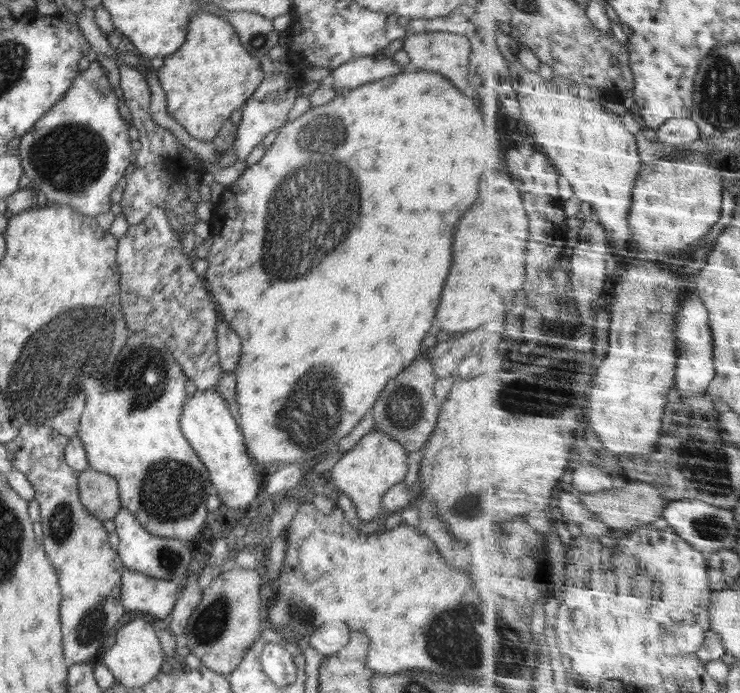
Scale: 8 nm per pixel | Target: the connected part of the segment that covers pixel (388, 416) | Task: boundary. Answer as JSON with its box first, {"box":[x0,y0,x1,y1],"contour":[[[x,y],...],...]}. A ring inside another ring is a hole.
{"box":[369,358,440,453],"contour":[[[415,358],[410,366],[386,384],[376,404],[372,406],[369,415],[376,422],[374,430],[396,440],[408,453],[423,450],[432,437],[440,415],[440,400],[434,392],[437,380],[430,360]]]}

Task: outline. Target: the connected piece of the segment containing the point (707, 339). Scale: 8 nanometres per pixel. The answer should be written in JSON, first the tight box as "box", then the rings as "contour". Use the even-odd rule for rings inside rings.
{"box":[677,294,716,396],"contour":[[[690,294],[686,297],[686,306],[681,306],[681,312],[677,314],[678,346],[682,346],[680,354],[680,366],[678,366],[677,386],[684,396],[698,396],[700,392],[706,392],[716,378],[716,366],[714,366],[714,332],[710,326],[708,310],[698,294]]]}

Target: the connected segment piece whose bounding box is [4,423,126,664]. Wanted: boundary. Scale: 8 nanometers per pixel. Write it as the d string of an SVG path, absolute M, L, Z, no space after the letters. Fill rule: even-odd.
M20 424L18 437L4 445L11 454L12 466L19 470L31 482L35 490L34 500L40 505L40 519L43 534L41 545L46 556L58 575L61 588L61 605L59 615L61 620L62 647L64 658L70 664L86 663L97 659L105 647L106 636L119 620L125 609L119 602L121 591L121 572L126 569L120 560L119 552L110 547L108 531L104 529L103 521L96 519L80 503L78 492L78 477L80 471L66 464L64 455L69 438L44 425Z

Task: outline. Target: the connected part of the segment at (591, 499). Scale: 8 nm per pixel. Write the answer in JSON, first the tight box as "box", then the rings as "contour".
{"box":[580,482,668,530],"contour":[[[634,482],[625,488],[613,488],[609,491],[598,491],[597,493],[581,493],[580,500],[594,513],[600,521],[604,521],[613,529],[636,530],[639,527],[648,526],[650,523],[658,522],[664,516],[668,502],[662,498],[662,494],[656,490],[656,486],[646,482]]]}

